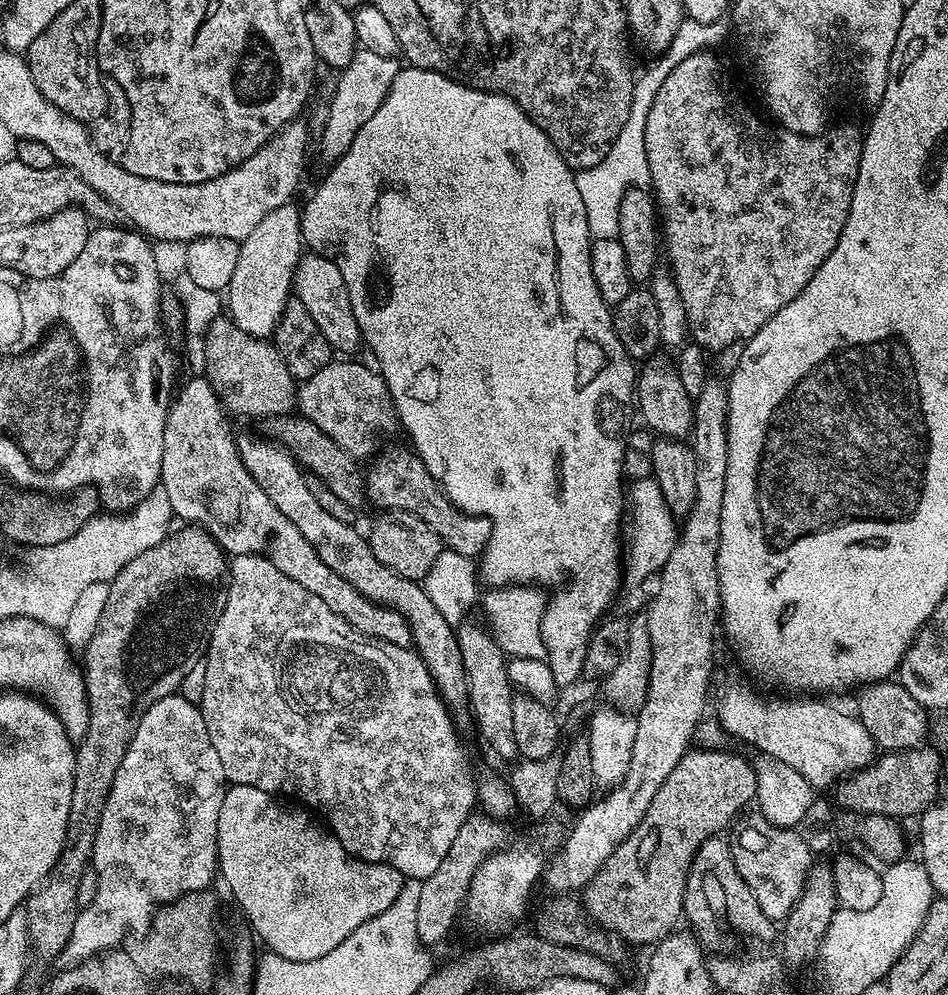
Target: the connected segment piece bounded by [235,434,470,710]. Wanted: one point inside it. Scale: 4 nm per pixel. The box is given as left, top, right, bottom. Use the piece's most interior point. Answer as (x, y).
(344, 549)

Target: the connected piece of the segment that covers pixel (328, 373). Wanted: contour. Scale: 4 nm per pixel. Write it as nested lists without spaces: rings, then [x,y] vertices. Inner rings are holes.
[[[348,358],[341,360],[344,360],[341,364],[329,362],[322,370],[318,370],[318,374],[297,387],[298,412],[305,420],[318,426],[318,430],[330,434],[330,438],[334,438],[338,446],[342,446],[353,456],[371,457],[377,451],[376,439],[380,436],[380,423],[393,407],[392,396],[379,371],[372,369],[371,372],[364,364],[351,364],[348,361],[351,359]]]

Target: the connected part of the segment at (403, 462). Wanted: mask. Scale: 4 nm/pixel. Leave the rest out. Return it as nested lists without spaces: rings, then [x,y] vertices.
[[[411,447],[388,448],[382,452],[371,461],[373,464],[366,468],[367,499],[371,503],[373,500],[382,510],[409,512],[422,518],[422,522],[426,522],[430,530],[438,534],[445,549],[471,558],[479,557],[492,537],[492,521],[485,516],[463,512],[446,495],[440,483],[430,475]]]

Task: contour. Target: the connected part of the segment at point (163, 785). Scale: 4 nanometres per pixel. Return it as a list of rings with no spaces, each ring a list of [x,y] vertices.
[[[173,694],[154,702],[154,706],[150,706],[150,710],[146,710],[143,716],[139,717],[136,733],[132,736],[132,741],[128,744],[126,754],[122,758],[122,766],[118,766],[118,774],[114,774],[114,786],[110,786],[110,798],[106,798],[106,806],[102,810],[102,822],[98,826],[98,838],[92,851],[94,874],[98,878],[98,890],[94,902],[87,904],[82,914],[76,917],[71,947],[76,948],[77,957],[88,958],[93,954],[105,953],[109,949],[123,945],[125,943],[124,935],[128,931],[136,932],[132,934],[140,934],[149,927],[152,917],[161,905],[169,904],[190,891],[207,889],[212,884],[211,880],[217,879],[216,827],[225,791],[226,777],[222,770],[222,762],[218,758],[218,750],[214,750],[212,745],[212,736],[208,733],[204,713],[193,701],[187,700],[183,694]]]

